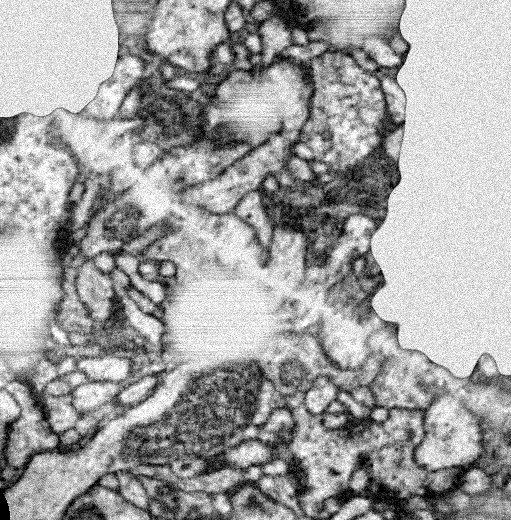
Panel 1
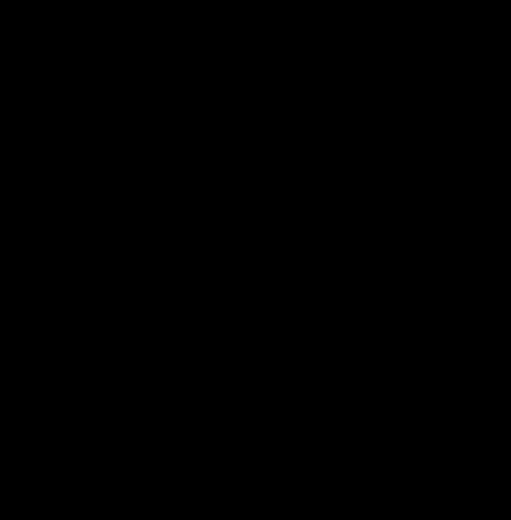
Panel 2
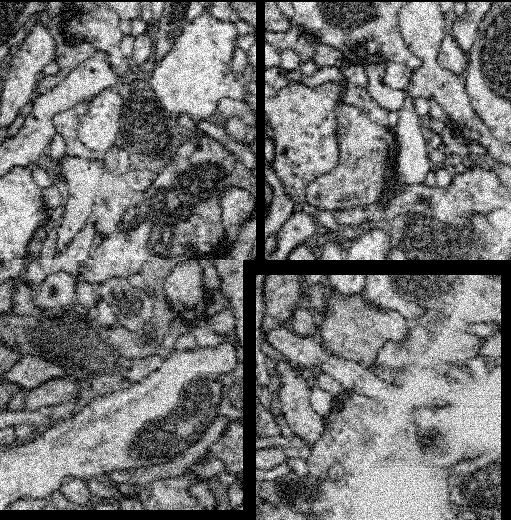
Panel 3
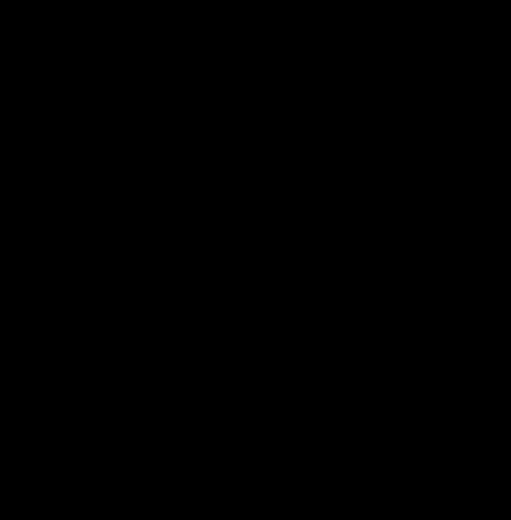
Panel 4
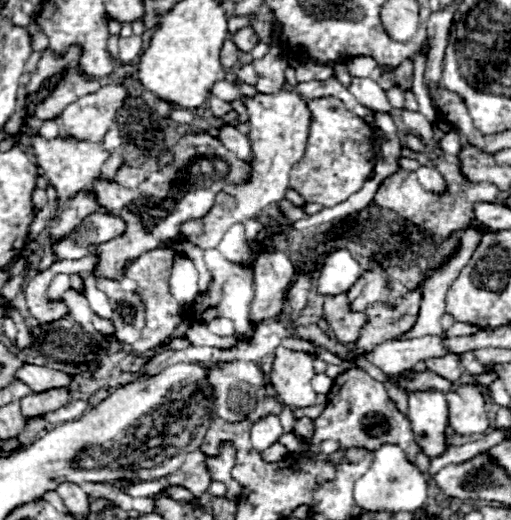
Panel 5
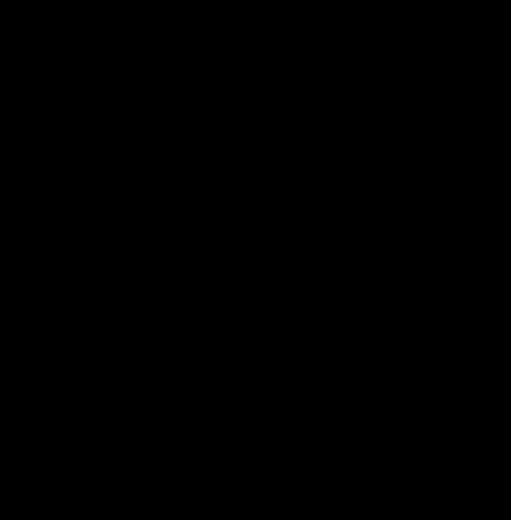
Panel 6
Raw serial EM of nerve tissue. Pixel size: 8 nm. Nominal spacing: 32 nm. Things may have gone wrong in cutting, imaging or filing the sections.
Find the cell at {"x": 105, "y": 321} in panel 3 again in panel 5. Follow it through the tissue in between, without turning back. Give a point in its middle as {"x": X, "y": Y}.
{"x": 100, "y": 305}

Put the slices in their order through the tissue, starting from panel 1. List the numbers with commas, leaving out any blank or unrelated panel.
1, 5, 3

